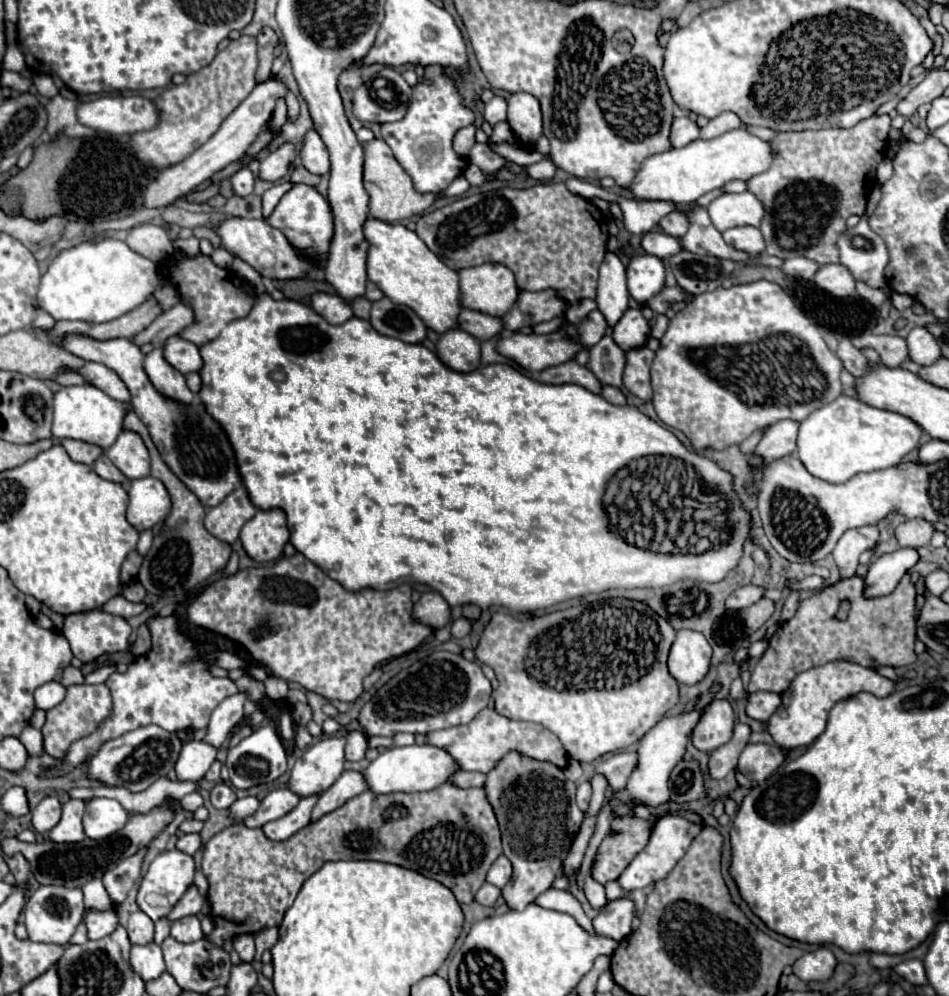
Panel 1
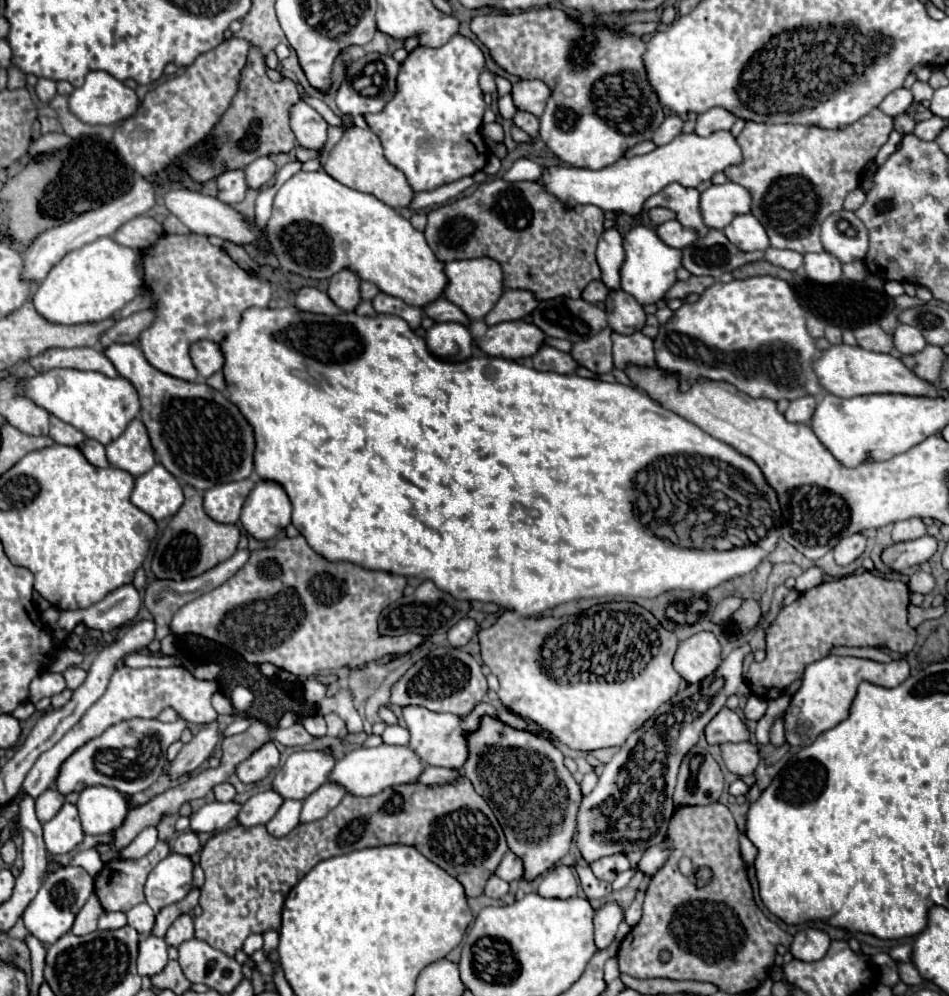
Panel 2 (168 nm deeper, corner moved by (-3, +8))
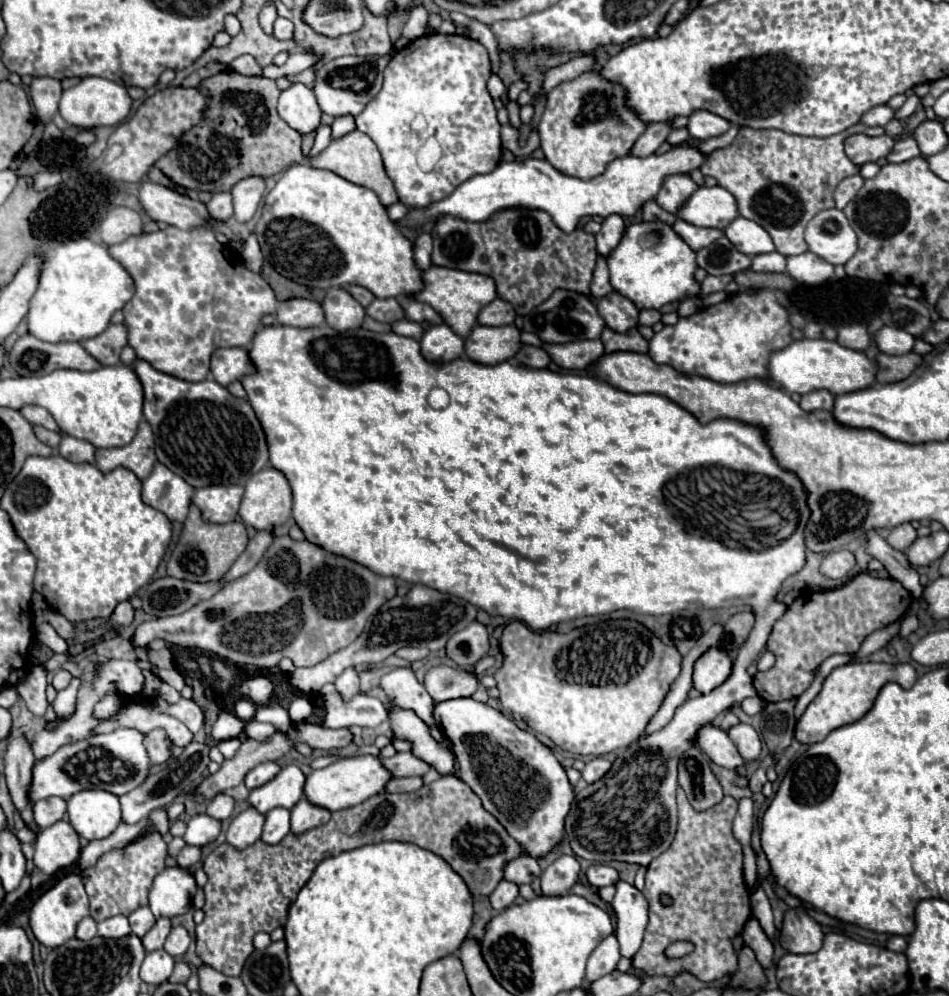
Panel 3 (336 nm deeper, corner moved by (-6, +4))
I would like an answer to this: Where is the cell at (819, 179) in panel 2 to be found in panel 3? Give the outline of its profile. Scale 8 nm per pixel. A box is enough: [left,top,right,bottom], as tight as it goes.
[700,123,886,257]

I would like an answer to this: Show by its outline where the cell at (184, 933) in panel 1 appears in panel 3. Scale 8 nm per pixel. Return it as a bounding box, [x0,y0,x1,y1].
[164,925,190,957]

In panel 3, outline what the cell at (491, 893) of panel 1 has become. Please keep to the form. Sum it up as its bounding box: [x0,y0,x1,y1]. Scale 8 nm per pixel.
[490,881,518,911]

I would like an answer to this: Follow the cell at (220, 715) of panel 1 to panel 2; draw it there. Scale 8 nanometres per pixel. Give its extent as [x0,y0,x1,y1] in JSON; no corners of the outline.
[165,721,221,779]

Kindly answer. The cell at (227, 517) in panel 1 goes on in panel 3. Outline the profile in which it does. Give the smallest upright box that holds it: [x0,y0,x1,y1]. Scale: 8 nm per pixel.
[192,485,244,523]

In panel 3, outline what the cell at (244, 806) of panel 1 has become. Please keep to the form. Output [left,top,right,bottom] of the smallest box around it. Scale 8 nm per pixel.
[184,813,222,847]

